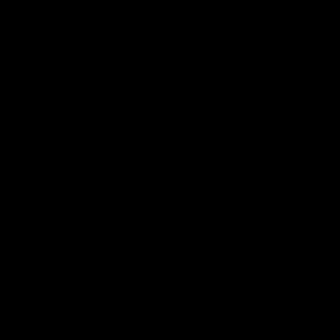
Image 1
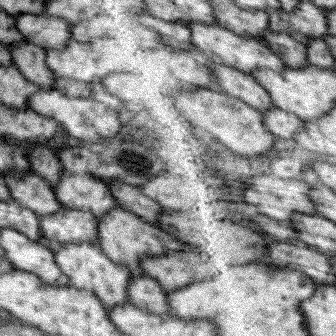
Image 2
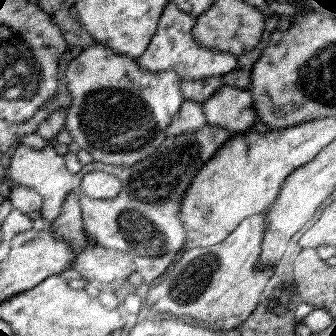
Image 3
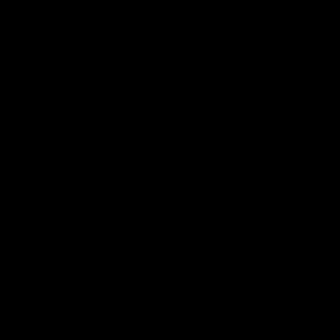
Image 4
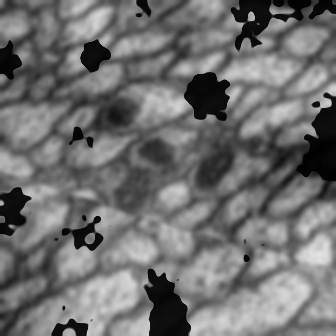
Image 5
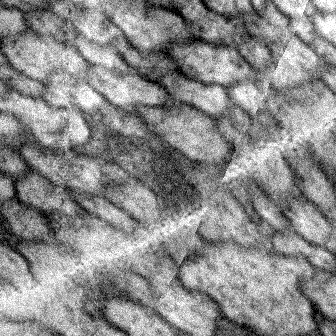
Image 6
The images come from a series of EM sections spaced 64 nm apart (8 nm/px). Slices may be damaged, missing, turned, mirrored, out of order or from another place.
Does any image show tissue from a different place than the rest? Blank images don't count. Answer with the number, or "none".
3

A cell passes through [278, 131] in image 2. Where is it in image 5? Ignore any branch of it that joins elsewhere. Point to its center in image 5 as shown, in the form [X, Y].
[45, 156]

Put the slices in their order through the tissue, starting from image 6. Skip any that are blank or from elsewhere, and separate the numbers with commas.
6, 2, 5

